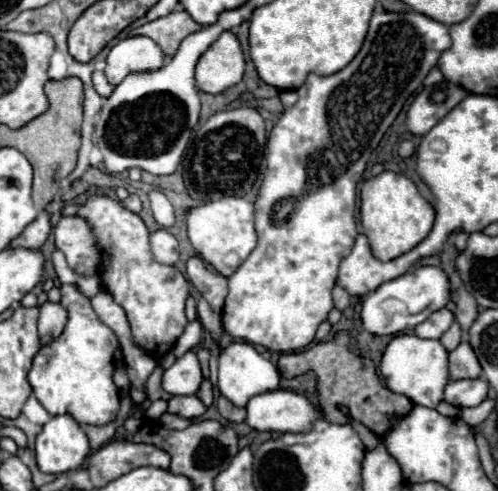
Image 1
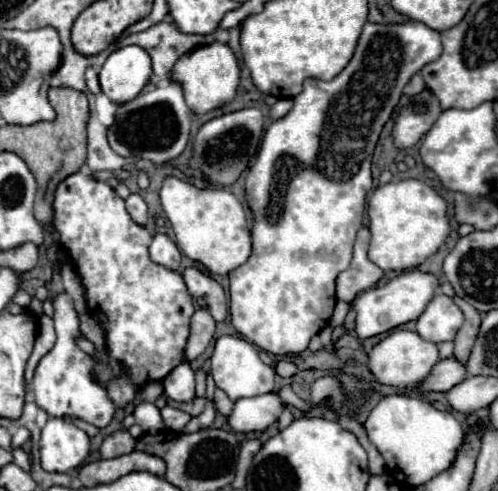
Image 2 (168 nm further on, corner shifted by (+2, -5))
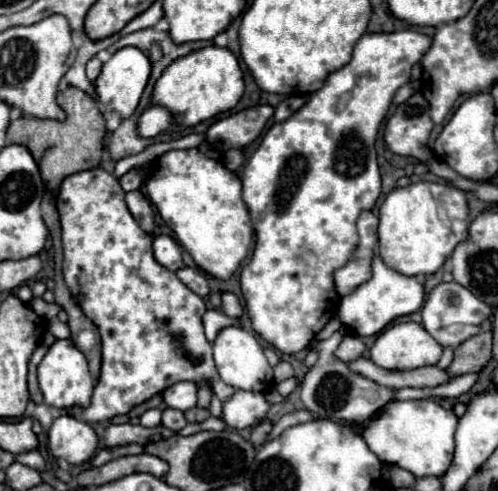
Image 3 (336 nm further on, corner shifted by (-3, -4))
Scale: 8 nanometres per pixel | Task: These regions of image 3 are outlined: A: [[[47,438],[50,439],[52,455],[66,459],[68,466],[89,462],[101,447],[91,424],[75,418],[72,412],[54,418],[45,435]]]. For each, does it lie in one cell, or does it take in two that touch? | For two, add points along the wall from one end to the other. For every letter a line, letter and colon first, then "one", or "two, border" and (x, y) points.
A: one

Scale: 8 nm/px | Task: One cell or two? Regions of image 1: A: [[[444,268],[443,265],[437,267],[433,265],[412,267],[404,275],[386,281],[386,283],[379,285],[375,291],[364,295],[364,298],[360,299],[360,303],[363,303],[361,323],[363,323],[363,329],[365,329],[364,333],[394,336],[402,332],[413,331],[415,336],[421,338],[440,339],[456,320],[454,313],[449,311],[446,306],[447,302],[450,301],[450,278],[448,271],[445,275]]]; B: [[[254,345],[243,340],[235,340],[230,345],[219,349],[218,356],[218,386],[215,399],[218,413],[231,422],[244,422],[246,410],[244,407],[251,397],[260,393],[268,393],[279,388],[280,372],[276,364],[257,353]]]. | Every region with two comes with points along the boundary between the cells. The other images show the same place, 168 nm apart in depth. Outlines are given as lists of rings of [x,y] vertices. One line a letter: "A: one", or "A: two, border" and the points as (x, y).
A: two, border (445, 306), (431, 312), (413, 330)
B: two, border (218, 395), (223, 395), (233, 404), (243, 408)

